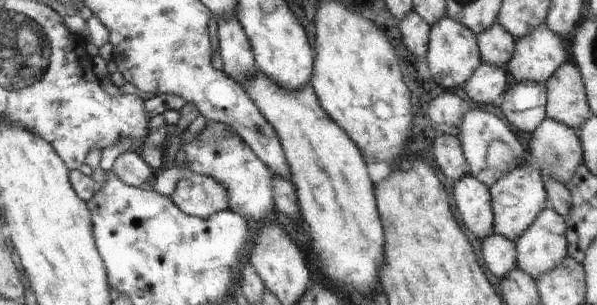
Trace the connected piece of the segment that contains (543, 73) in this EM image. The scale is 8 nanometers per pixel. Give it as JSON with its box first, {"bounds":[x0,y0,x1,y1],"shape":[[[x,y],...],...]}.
{"bounds":[506,24,568,84],"shape":[[[542,24],[520,40],[515,41],[512,59],[506,72],[512,82],[544,84],[568,59],[562,37]]]}

